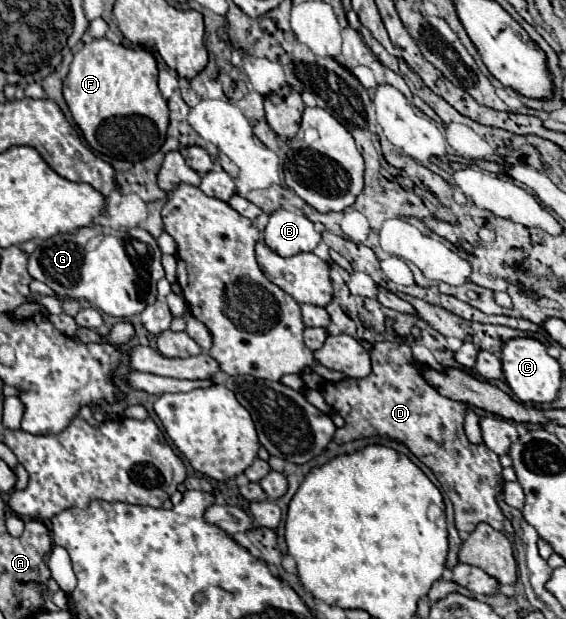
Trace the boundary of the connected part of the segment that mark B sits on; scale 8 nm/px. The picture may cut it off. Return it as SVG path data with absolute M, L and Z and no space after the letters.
M275 210L265 228L265 244L279 256L311 252L321 242L321 234L301 210Z

